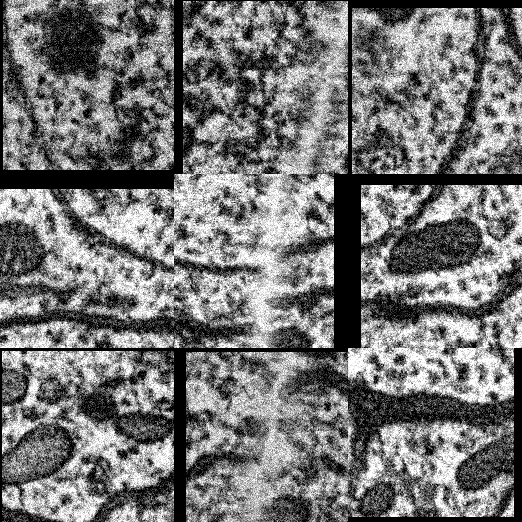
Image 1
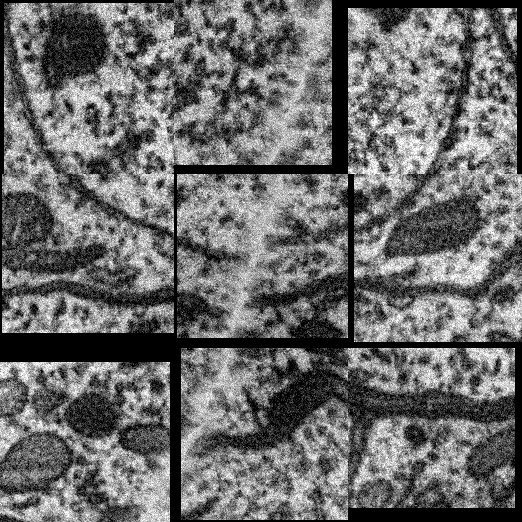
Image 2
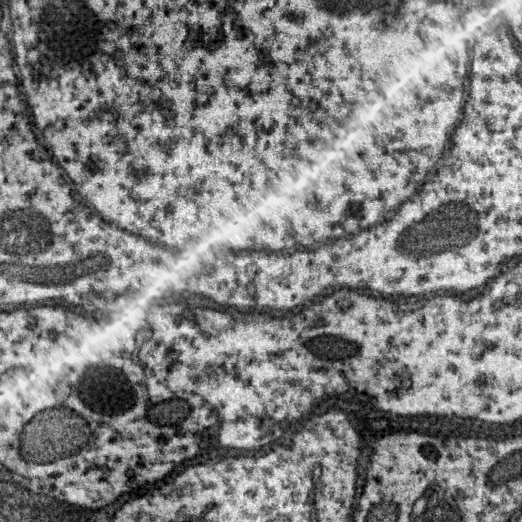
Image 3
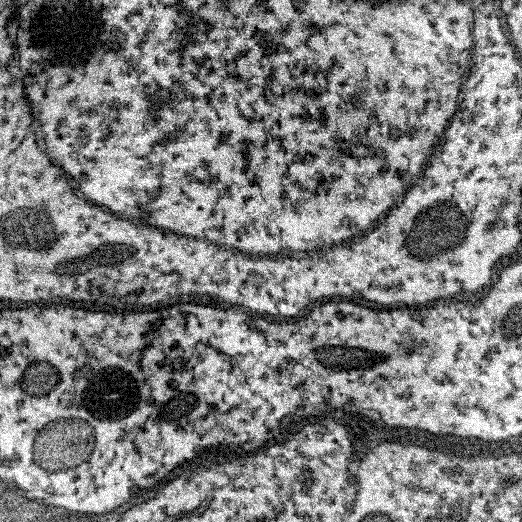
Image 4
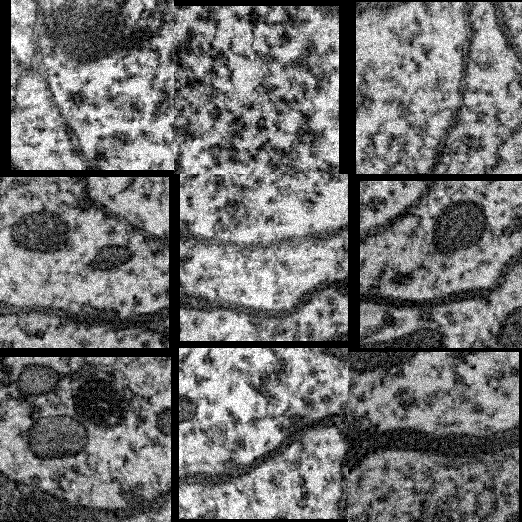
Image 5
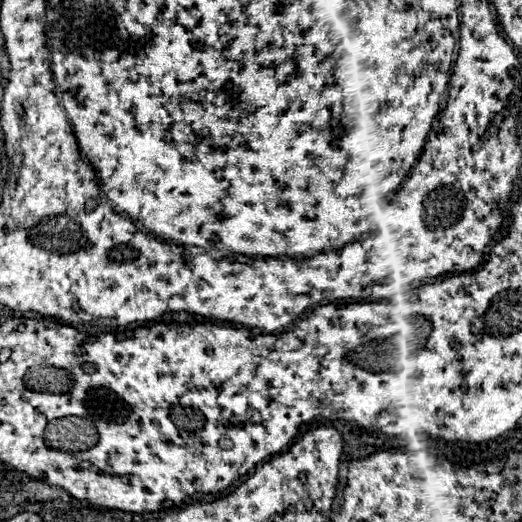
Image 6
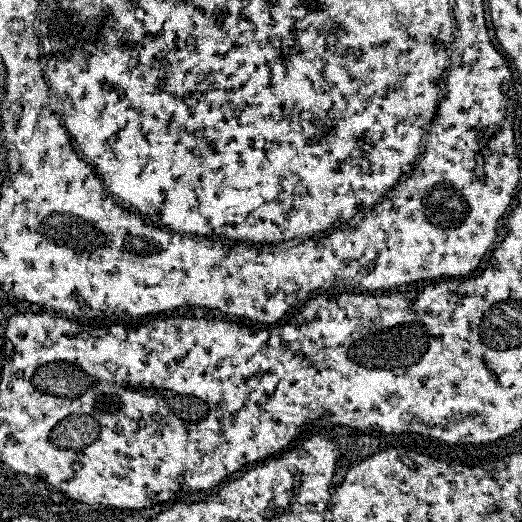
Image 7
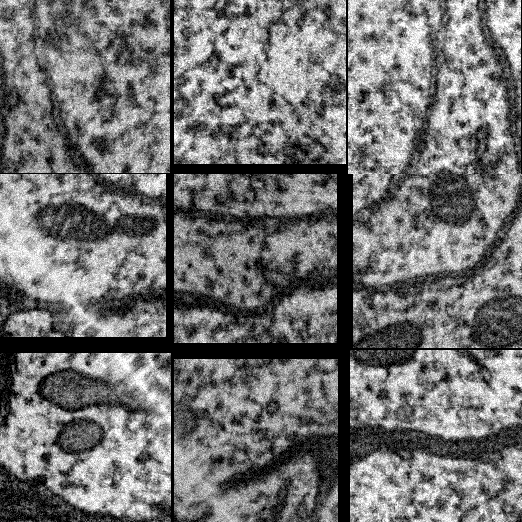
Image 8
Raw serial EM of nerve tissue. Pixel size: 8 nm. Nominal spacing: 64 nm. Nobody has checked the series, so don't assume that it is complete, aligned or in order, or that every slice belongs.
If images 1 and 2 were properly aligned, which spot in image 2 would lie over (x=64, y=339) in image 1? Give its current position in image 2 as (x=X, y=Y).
(x=65, y=307)

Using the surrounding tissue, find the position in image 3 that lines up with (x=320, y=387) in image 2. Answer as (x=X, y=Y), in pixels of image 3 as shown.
(x=316, y=391)

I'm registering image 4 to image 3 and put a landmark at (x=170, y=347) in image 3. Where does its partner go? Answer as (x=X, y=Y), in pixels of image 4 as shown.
(x=176, y=342)

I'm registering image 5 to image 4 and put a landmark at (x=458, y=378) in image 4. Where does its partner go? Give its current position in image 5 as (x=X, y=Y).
(x=446, y=373)

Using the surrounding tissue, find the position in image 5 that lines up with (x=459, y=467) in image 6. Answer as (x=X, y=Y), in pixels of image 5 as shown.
(x=463, y=464)

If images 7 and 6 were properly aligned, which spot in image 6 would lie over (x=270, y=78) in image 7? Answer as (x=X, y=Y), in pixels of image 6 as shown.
(x=279, y=82)

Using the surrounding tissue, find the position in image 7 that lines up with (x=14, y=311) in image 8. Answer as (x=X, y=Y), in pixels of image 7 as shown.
(x=19, y=317)

